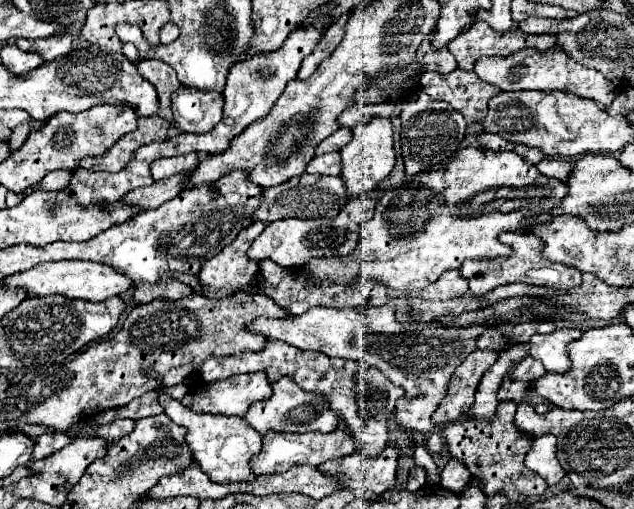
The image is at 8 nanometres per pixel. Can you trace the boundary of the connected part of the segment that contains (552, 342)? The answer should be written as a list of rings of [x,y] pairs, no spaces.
[[[559,327],[549,335],[533,335],[529,341],[529,355],[543,363],[549,373],[567,373],[571,369],[571,359],[567,355],[567,345],[581,337],[577,327]]]

